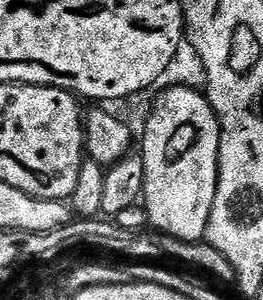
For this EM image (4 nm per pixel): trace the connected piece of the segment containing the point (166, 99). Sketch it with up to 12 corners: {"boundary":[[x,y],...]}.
{"boundary":[[171,87],[143,127],[142,206],[157,232],[207,234],[219,118]]}

